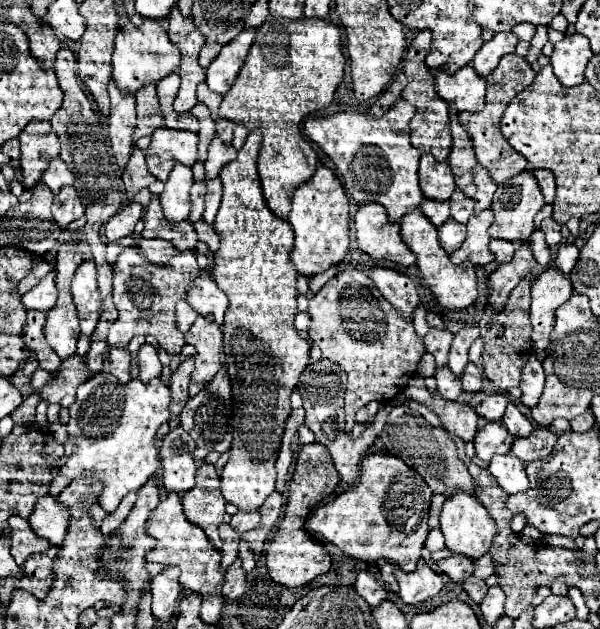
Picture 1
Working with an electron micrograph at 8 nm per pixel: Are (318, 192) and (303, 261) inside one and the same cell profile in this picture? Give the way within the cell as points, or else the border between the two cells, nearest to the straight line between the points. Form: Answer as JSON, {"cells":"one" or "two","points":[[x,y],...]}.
{"cells":"one","points":[[312,227]]}

